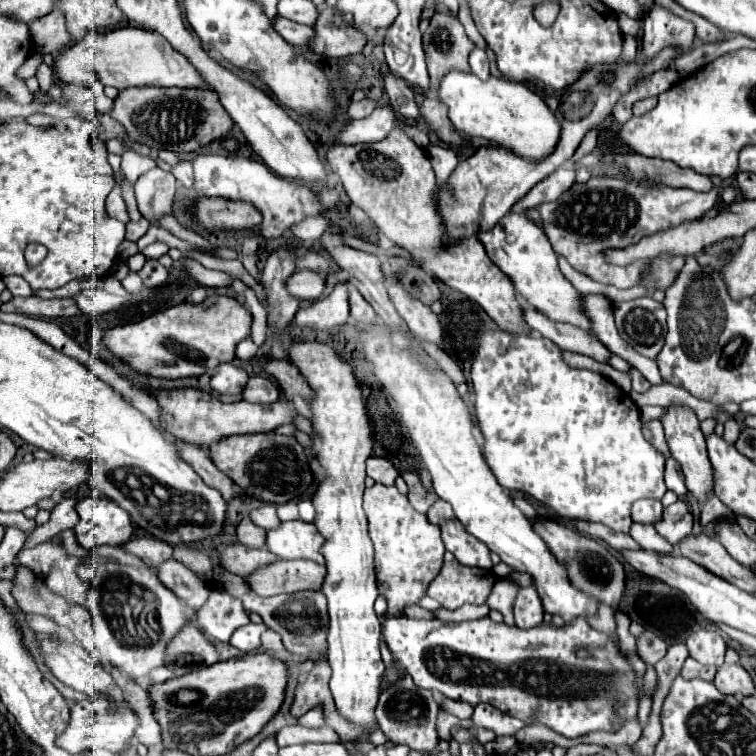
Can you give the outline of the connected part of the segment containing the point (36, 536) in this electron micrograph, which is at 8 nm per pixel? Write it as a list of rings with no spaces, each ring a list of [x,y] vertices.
[[[72,497],[60,499],[58,505],[52,509],[50,521],[44,523],[44,525],[40,525],[40,527],[36,527],[36,529],[32,531],[32,535],[28,537],[24,549],[40,545],[40,543],[48,541],[50,537],[58,535],[58,533],[64,531],[64,529],[72,529],[72,527],[78,523],[78,513],[76,513],[74,505],[76,505],[76,499],[72,499]]]

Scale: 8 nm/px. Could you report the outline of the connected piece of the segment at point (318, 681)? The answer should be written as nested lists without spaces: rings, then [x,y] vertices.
[[[316,659],[310,663],[312,663],[312,667],[308,671],[306,681],[296,685],[290,713],[294,717],[300,717],[306,711],[310,711],[312,707],[322,707],[324,715],[328,719],[328,725],[340,735],[342,743],[350,743],[354,739],[354,729],[350,729],[350,725],[346,725],[346,721],[342,721],[342,717],[338,717],[332,693],[328,689],[328,681],[330,681],[330,673],[332,673],[330,663],[326,659]]]

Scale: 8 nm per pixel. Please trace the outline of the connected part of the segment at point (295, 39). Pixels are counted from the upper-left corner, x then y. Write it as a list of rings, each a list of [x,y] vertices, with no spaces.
[[[276,17],[274,19],[274,29],[292,45],[296,47],[302,47],[302,49],[308,49],[312,39],[314,39],[314,27],[310,25],[302,25],[302,23],[296,23],[296,21],[290,21],[290,19],[284,19],[284,17]]]

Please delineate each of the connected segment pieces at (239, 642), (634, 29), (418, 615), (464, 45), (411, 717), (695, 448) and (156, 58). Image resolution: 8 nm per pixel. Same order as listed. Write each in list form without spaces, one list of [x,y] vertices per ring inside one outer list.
[[[248,623],[248,625],[240,627],[240,629],[232,635],[230,645],[236,647],[236,649],[240,649],[242,653],[256,651],[256,649],[260,649],[260,635],[262,635],[264,631],[266,631],[266,625],[264,625],[264,623],[260,623],[260,625]]]
[[[616,13],[616,15],[618,15],[618,21],[620,21],[620,29],[622,29],[622,33],[638,35],[638,31],[640,31],[640,21],[630,19],[630,17],[624,15],[624,13]]]
[[[412,605],[412,607],[408,607],[406,611],[404,611],[408,617],[414,617],[414,619],[436,619],[436,615],[432,613],[432,611],[428,611],[428,609],[422,609],[422,607],[418,607],[418,605]]]
[[[436,13],[424,31],[424,53],[432,87],[440,85],[442,75],[450,69],[470,73],[468,55],[474,43],[464,33],[458,17],[450,13]]]
[[[410,675],[400,679],[396,685],[388,687],[378,701],[376,717],[382,733],[388,737],[394,745],[406,745],[416,751],[434,751],[438,745],[436,737],[436,715],[438,715],[438,703],[434,701],[432,693],[428,689],[416,687]]]
[[[668,405],[668,407],[664,407],[660,421],[664,425],[664,435],[666,435],[670,455],[682,465],[688,491],[700,503],[706,503],[706,493],[710,493],[714,489],[714,475],[712,475],[712,463],[706,453],[706,439],[700,431],[700,421],[698,421],[696,413],[686,405]]]
[[[118,27],[108,33],[90,31],[82,41],[72,43],[70,47],[62,49],[54,61],[54,75],[58,81],[72,85],[72,59],[78,59],[78,51],[86,49],[94,57],[94,75],[104,87],[114,87],[118,91],[128,87],[204,87],[202,77],[190,65],[190,61],[176,53],[168,41],[142,27]]]

